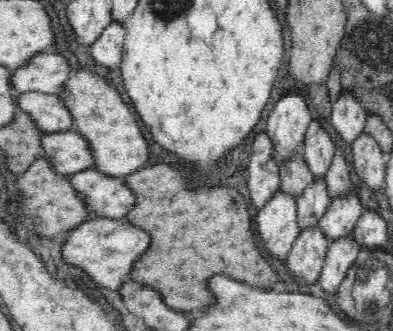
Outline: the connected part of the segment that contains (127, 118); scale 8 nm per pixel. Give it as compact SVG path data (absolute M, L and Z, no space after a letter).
M89 69L72 72L68 75L68 79L59 85L57 95L62 106L66 106L66 112L70 112L70 130L86 142L86 150L90 152L90 169L122 180L124 175L128 175L136 169L144 168L144 165L149 161L149 146L140 129L141 123L138 121L138 115L133 113L115 86L108 82L104 76L100 76Z

